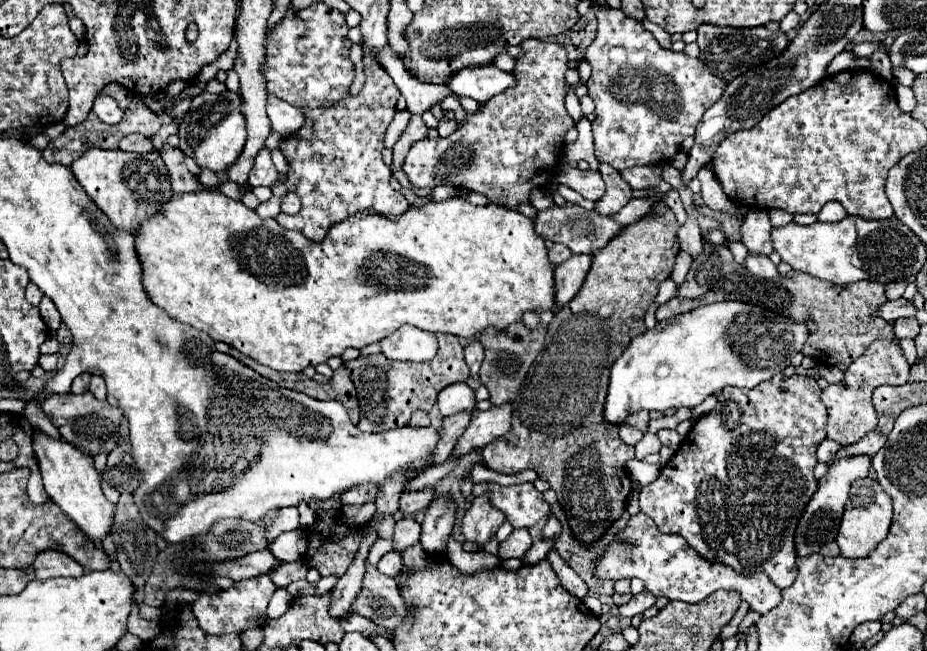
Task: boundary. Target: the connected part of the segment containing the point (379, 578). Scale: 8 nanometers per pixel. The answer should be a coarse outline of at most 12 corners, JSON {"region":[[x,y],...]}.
{"region":[[367,565],[353,603],[359,613],[393,631],[405,621],[395,579]]}

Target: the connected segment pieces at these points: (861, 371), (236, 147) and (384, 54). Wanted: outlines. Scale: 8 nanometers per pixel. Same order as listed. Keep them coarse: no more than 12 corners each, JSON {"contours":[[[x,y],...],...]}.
{"contours":[[[899,339],[873,341],[829,385],[827,437],[859,441],[877,425],[879,385],[905,385]],[[235,91],[193,97],[179,149],[223,171],[247,141]],[[389,45],[375,51],[411,113],[423,113],[451,91],[417,81]]]}

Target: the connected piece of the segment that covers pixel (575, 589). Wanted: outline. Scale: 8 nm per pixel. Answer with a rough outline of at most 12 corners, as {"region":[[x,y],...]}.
{"region":[[557,553],[547,559],[573,597],[583,599],[587,585]]}

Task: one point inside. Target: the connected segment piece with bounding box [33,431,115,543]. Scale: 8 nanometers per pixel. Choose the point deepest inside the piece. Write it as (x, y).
(70, 478)

